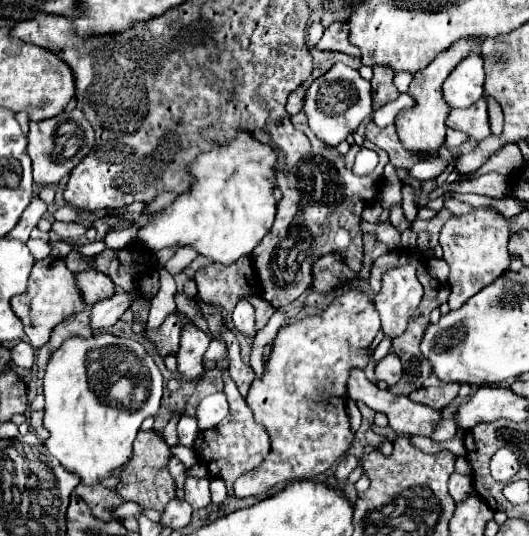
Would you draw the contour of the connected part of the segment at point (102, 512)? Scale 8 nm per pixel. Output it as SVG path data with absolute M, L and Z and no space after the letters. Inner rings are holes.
M79 484L75 488L75 492L85 498L87 506L93 510L93 514L99 518L99 520L113 520L111 518L111 510L115 506L119 506L123 500L115 494L115 490L107 490L105 486L97 486L97 488L89 488L85 484Z

